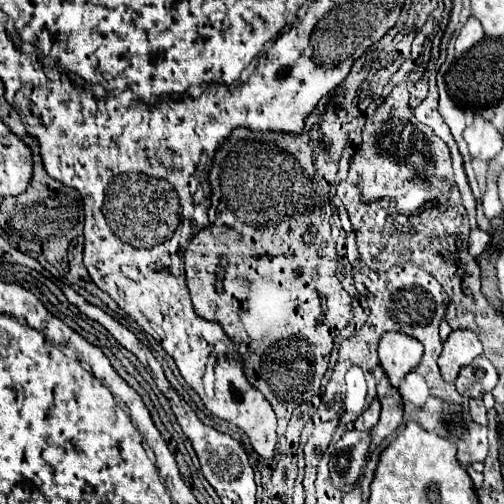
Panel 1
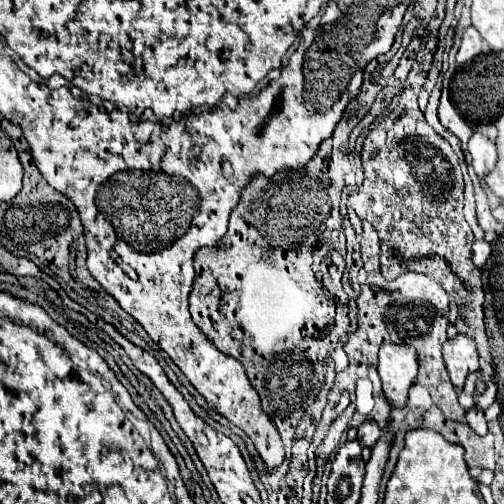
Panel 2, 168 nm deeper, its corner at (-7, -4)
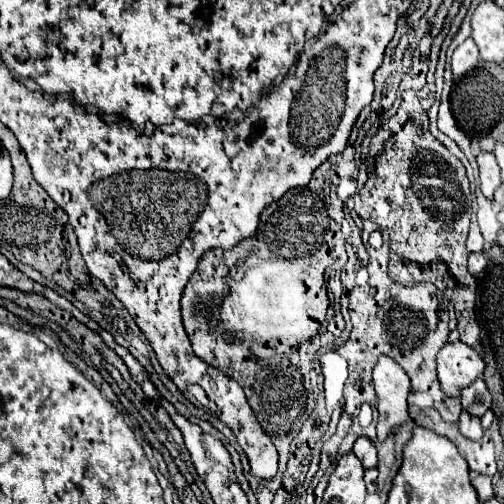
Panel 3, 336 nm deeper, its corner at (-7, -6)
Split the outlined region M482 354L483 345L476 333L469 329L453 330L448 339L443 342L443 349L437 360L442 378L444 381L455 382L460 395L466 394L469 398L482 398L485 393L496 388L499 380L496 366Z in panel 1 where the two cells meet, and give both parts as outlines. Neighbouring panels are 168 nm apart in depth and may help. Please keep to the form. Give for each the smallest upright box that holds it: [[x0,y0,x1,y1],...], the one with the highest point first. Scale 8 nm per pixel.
[[437,329,483,382],[456,357,499,399]]

